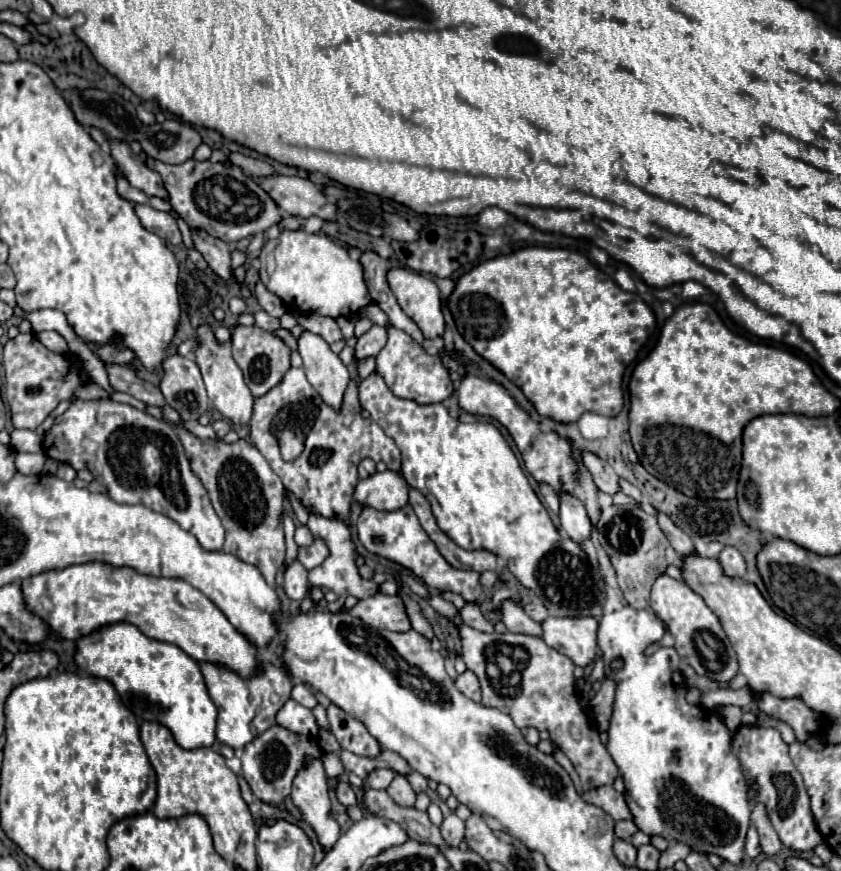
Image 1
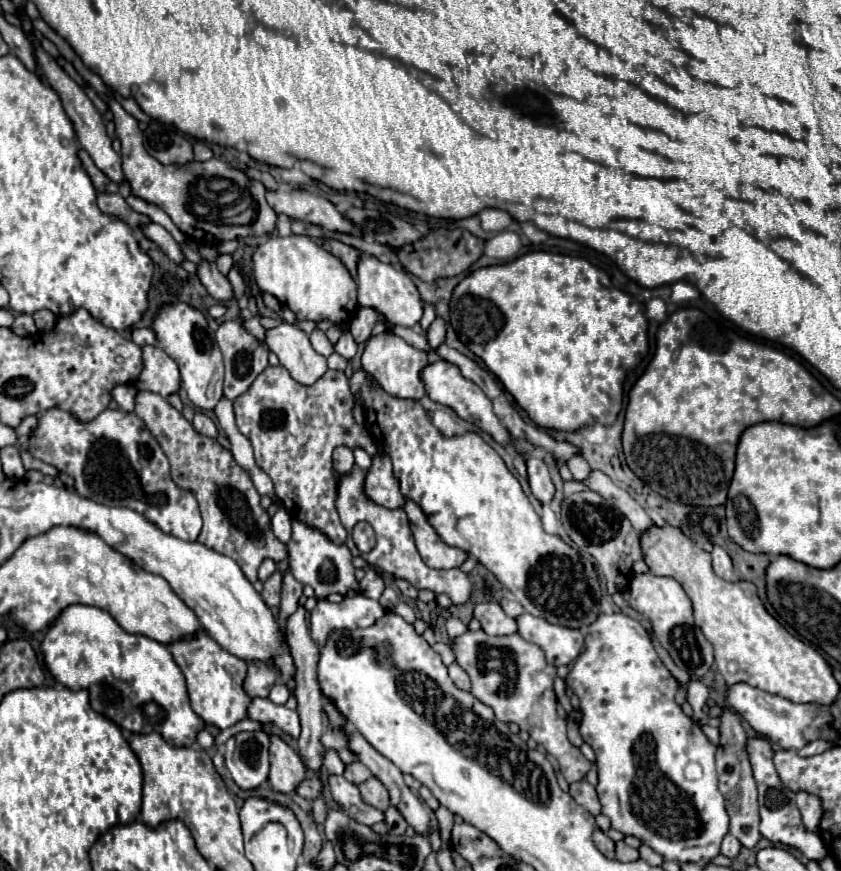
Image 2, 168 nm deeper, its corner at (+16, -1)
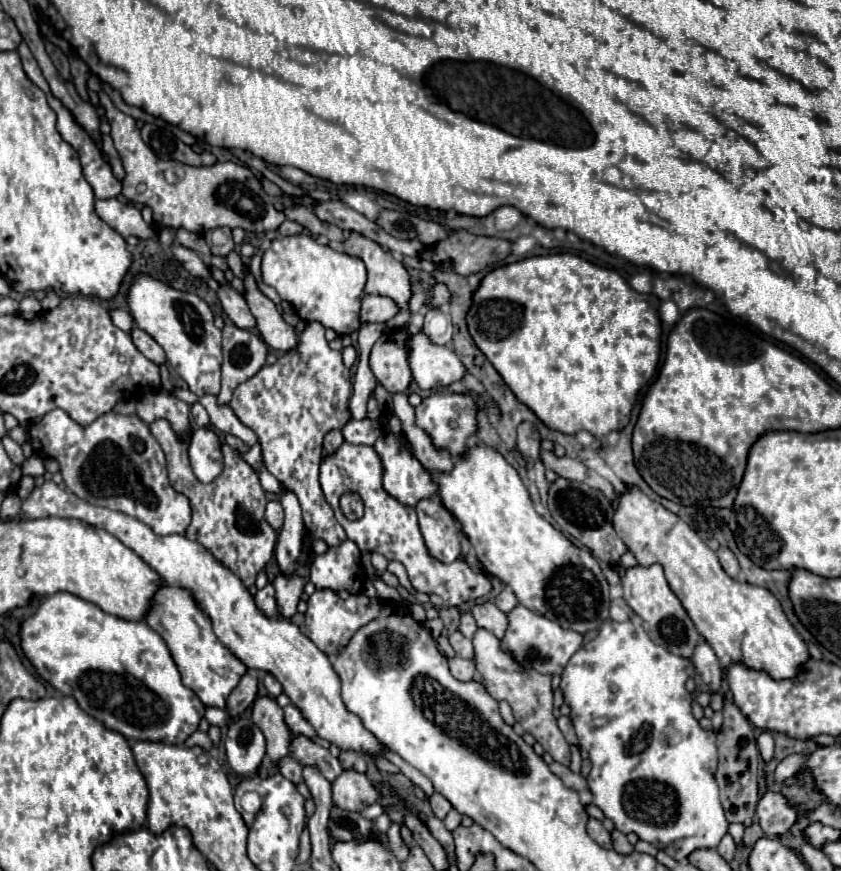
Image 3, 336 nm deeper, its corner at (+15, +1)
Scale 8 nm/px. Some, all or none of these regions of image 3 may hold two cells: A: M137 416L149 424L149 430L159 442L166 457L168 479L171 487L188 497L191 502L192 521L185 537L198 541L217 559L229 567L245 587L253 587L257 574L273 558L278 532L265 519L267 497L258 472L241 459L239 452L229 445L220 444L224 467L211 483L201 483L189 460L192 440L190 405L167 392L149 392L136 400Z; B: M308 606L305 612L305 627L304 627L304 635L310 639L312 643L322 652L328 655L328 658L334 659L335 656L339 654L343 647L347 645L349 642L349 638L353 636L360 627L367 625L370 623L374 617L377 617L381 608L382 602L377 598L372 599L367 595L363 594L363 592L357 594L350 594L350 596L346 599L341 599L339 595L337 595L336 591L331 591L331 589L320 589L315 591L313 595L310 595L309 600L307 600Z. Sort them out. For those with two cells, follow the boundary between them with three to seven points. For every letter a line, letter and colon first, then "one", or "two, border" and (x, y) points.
A: two, border (149, 424), (155, 418), (164, 418), (181, 435), (191, 429)
B: one

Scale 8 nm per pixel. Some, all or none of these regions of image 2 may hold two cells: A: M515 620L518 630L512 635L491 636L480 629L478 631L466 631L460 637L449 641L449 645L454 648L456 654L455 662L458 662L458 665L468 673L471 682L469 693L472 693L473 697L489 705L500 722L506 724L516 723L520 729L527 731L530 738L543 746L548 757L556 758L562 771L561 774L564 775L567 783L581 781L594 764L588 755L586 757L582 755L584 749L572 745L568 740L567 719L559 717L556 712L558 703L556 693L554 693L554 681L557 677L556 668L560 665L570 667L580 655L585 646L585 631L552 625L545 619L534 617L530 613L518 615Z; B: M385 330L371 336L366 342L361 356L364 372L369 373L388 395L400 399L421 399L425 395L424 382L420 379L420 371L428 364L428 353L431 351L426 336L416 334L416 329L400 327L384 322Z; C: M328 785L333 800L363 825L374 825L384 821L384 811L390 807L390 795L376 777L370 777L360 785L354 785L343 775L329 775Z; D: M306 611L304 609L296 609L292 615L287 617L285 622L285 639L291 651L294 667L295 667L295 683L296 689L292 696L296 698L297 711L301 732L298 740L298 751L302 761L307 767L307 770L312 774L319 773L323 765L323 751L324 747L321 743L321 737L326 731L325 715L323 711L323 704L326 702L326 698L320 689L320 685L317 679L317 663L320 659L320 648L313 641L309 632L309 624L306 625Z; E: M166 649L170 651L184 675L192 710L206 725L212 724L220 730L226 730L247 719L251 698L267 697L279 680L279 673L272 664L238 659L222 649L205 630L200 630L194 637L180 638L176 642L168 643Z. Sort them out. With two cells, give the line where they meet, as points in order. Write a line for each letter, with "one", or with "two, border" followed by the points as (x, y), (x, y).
A: two, border (516, 632), (534, 643), (543, 652), (544, 658), (556, 667)
B: two, border (386, 329), (398, 334), (409, 344), (427, 353)
C: two, border (358, 786), (357, 789), (361, 798), (382, 812)
D: one
E: two, border (247, 662), (242, 686), (243, 690), (251, 697)

